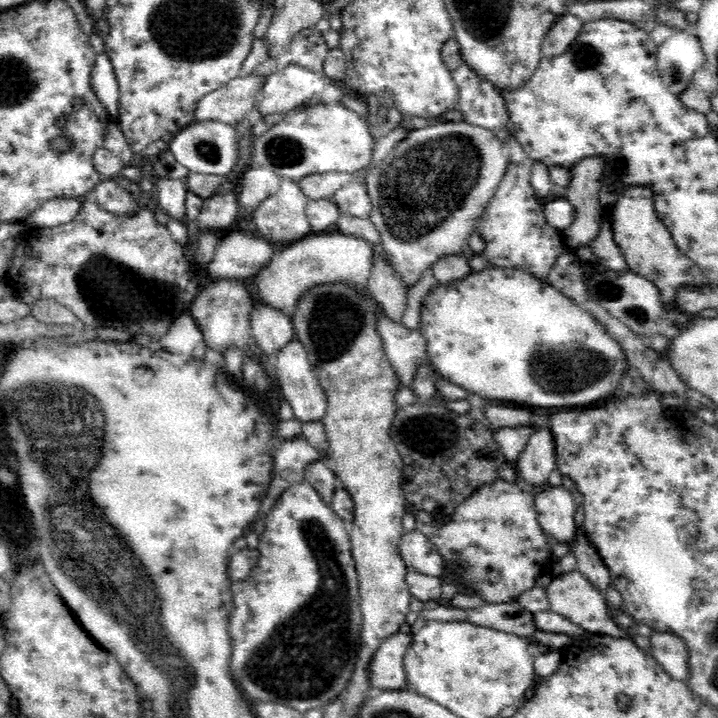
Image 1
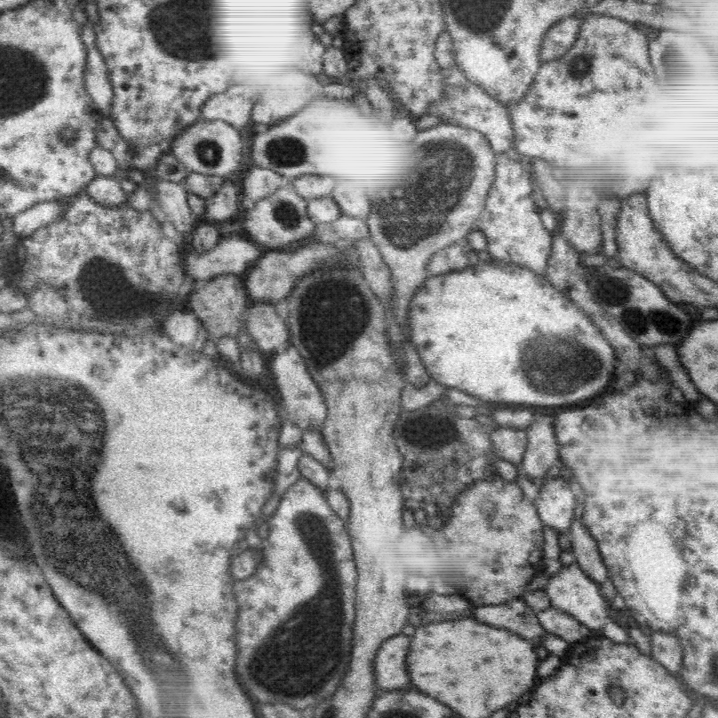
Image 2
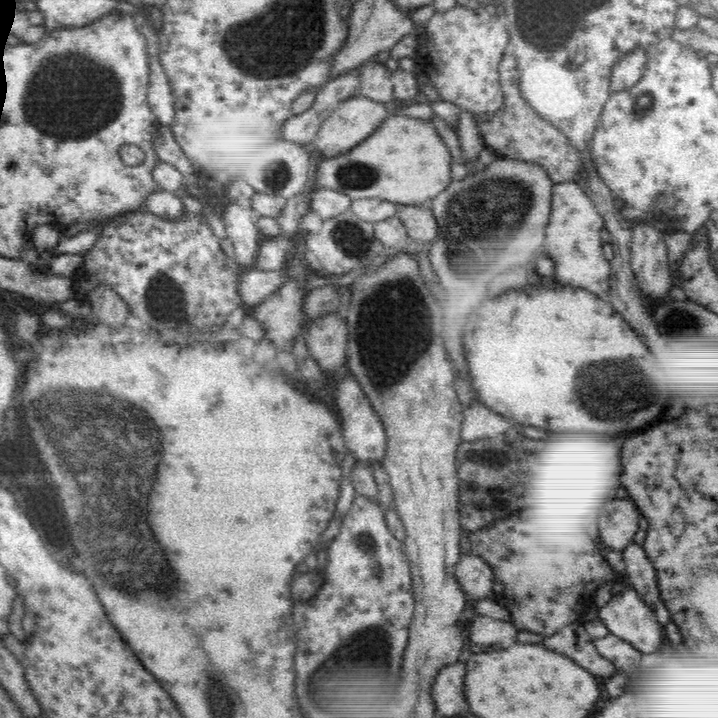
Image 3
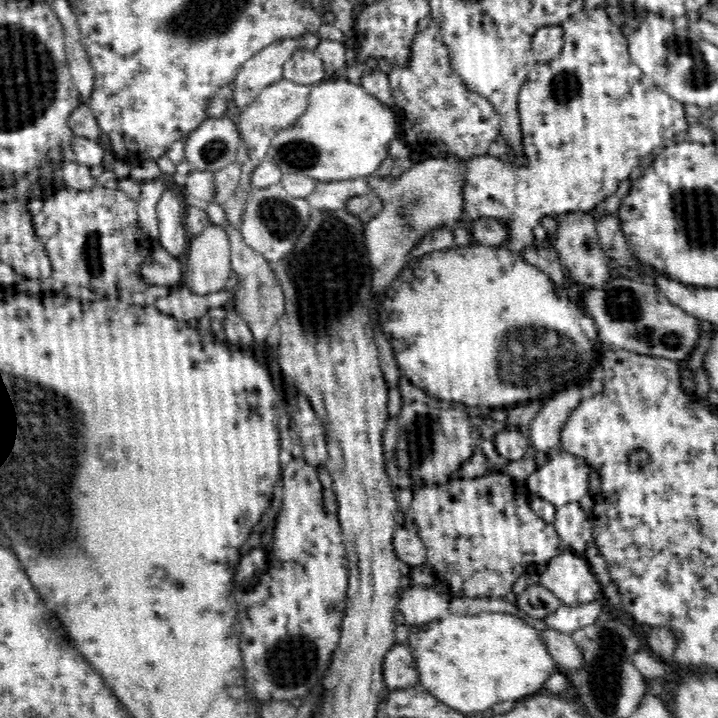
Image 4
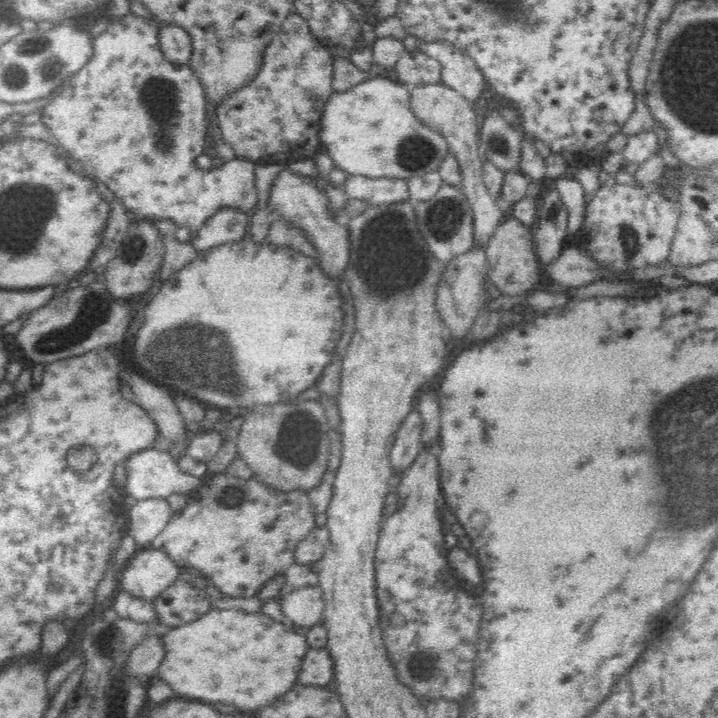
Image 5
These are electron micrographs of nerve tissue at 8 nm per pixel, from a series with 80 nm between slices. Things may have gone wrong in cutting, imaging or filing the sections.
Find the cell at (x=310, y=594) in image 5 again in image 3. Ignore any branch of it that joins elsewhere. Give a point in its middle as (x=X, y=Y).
(x=486, y=631)

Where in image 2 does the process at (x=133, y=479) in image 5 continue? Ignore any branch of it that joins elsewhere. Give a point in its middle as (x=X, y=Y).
(x=556, y=505)

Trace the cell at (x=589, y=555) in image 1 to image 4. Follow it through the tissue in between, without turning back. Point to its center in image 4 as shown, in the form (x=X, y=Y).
(x=572, y=523)

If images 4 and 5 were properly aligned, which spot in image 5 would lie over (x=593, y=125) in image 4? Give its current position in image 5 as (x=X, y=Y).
(x=124, y=125)

